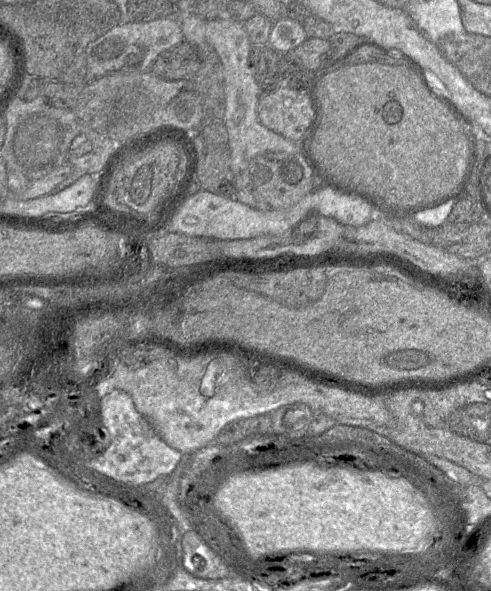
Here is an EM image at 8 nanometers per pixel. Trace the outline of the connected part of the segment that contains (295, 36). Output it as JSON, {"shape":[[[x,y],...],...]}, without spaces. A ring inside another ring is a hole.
{"shape":[[[290,18],[274,21],[268,45],[279,53],[293,51],[307,39],[303,24]]]}

